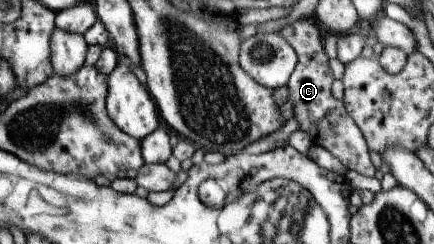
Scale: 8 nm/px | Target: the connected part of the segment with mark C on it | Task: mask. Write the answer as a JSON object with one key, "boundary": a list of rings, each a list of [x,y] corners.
{"boundary":[[[300,18],[293,21],[292,24],[288,24],[280,28],[277,32],[283,39],[290,43],[290,46],[294,49],[297,63],[294,70],[290,73],[289,79],[286,81],[286,90],[288,90],[286,105],[296,119],[298,128],[302,130],[304,134],[308,134],[312,145],[322,147],[327,150],[334,158],[337,158],[347,170],[354,170],[358,174],[364,176],[374,176],[374,166],[370,161],[368,155],[369,149],[365,143],[364,137],[360,132],[360,129],[356,126],[356,123],[352,120],[352,117],[346,112],[343,101],[335,99],[331,93],[331,84],[333,81],[332,73],[328,67],[328,57],[324,53],[321,28],[311,18]]]}

